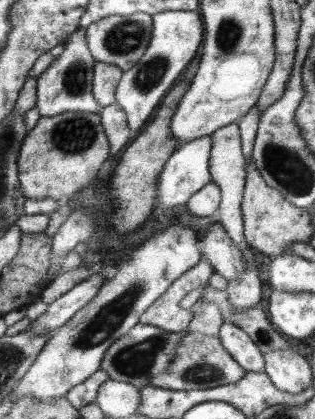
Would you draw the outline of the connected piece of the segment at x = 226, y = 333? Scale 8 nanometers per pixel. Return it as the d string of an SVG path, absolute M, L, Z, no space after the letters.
M225 321L219 329L220 343L245 371L265 371L264 354L249 335L232 322Z

